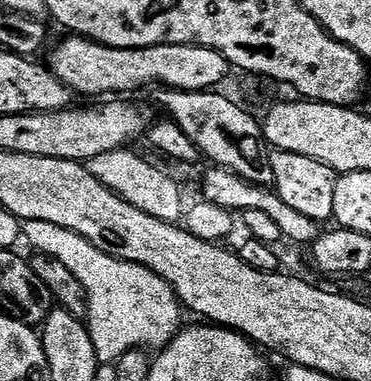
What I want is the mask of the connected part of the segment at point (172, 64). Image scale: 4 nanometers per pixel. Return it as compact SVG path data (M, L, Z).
M69 34L64 38L66 40L63 41L62 44L59 45L53 52L53 64L51 63L51 71L53 72L55 78L59 78L59 82L63 82L63 86L67 86L69 91L76 94L78 97L101 96L97 98L105 98L110 94L125 94L121 92L133 92L136 90L136 88L147 87L148 84L153 84L152 86L160 86L162 88L174 88L180 92L208 92L216 89L218 86L221 86L217 84L223 83L224 80L228 78L229 72L231 73L231 65L229 60L227 58L223 58L223 54L219 54L210 48L196 48L194 44L160 44L159 46L151 46L150 48L112 48L106 44L97 44L94 42L94 40L87 40L83 36L74 36Z

